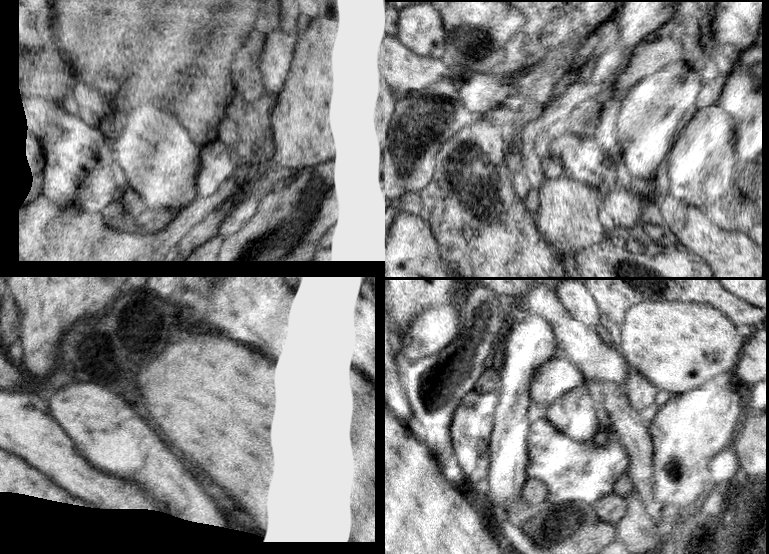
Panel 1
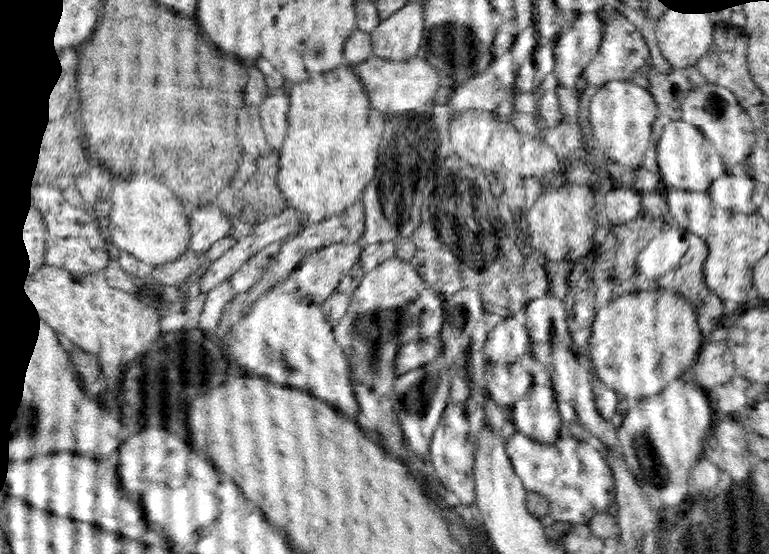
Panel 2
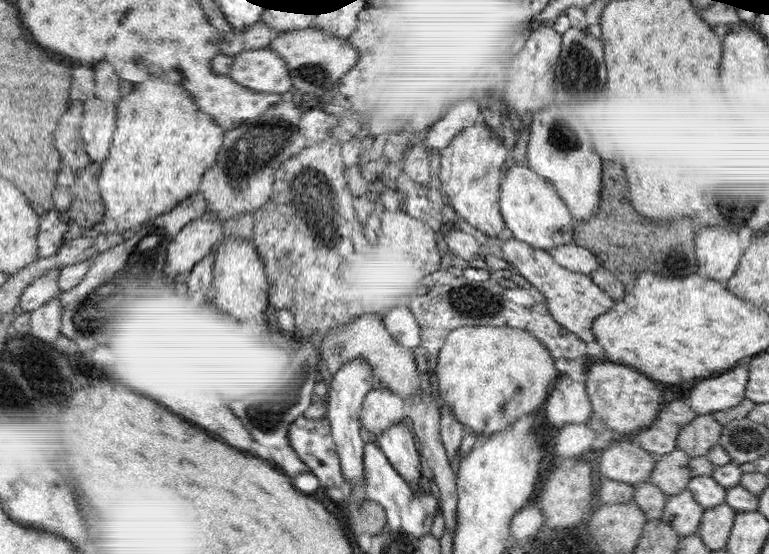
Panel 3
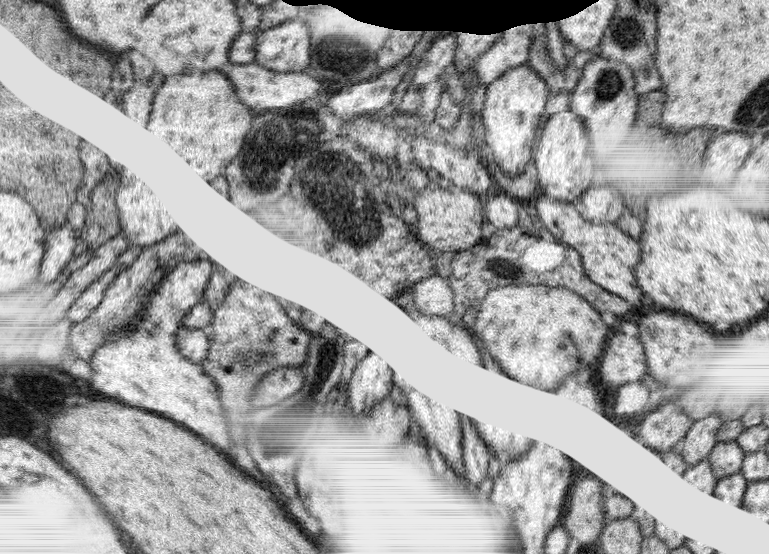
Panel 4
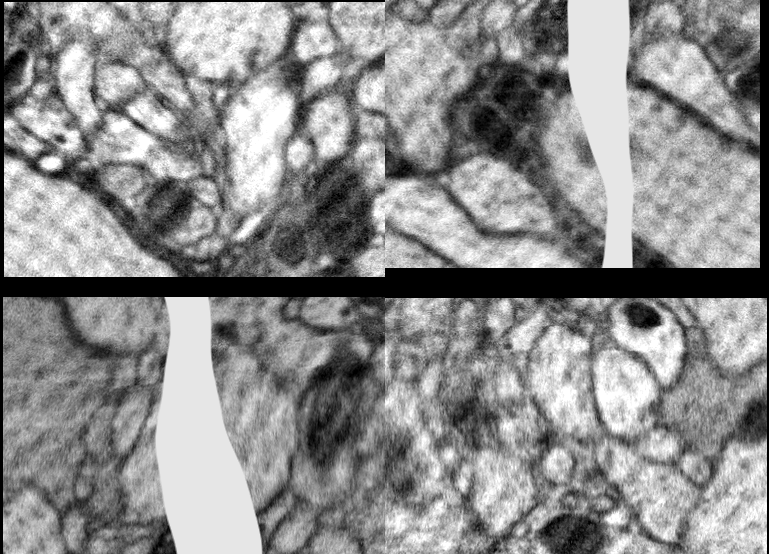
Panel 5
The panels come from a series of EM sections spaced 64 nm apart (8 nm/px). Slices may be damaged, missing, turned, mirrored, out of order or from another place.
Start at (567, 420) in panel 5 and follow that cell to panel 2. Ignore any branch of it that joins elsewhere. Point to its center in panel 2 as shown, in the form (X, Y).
(623, 108)

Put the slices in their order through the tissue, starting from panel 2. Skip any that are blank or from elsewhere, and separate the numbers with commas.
2, 4, 1, 3, 5

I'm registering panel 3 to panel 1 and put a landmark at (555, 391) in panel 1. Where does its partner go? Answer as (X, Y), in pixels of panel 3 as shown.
(379, 417)

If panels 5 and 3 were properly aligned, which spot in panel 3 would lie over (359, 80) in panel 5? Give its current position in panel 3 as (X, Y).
(606, 453)

